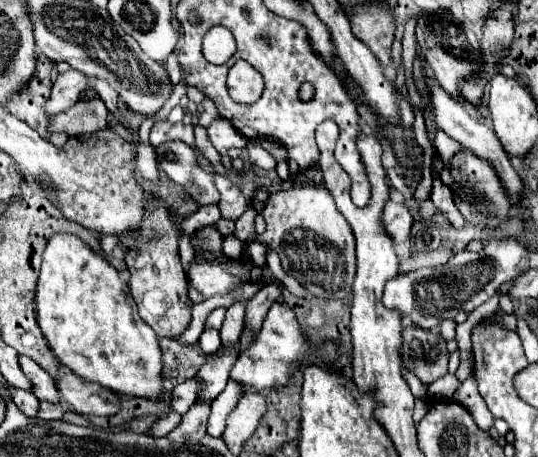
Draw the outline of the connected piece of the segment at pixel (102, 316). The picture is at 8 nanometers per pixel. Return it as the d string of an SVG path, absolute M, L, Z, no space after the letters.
M58 233L50 237L40 267L36 303L38 325L44 339L48 341L48 347L62 365L72 369L84 381L96 381L116 393L134 397L156 399L162 393L162 355L158 347L158 335L138 315L138 307L130 297L130 289L120 279L118 271L102 255L94 253L80 237L70 233Z

